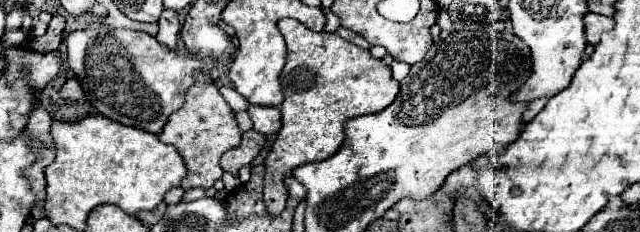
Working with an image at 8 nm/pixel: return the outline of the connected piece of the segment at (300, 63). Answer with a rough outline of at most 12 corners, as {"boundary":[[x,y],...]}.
{"boundary":[[294,18],[278,28],[282,130],[264,162],[270,216],[286,174],[330,158],[346,120],[382,112],[390,66]]}

